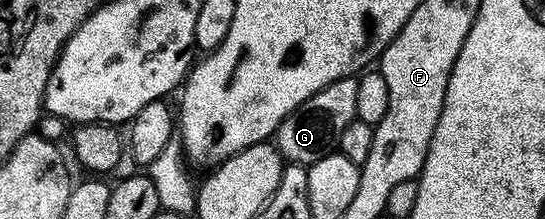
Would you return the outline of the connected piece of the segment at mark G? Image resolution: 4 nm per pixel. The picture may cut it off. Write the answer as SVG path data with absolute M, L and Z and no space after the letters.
M339 76L336 81L325 83L320 89L315 90L312 96L304 100L304 104L295 106L287 114L282 115L282 121L277 123L273 131L272 142L287 163L308 168L324 160L324 156L337 151L344 128L348 128L348 124L352 124L352 120L358 116L357 87L357 77Z

